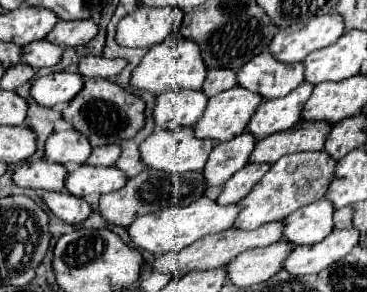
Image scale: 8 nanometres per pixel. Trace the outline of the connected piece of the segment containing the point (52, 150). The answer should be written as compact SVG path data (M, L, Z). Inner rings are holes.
M75 129L53 133L45 143L45 159L53 163L87 163L93 147L85 135L79 135ZM65 159L79 159L79 161L65 161Z

